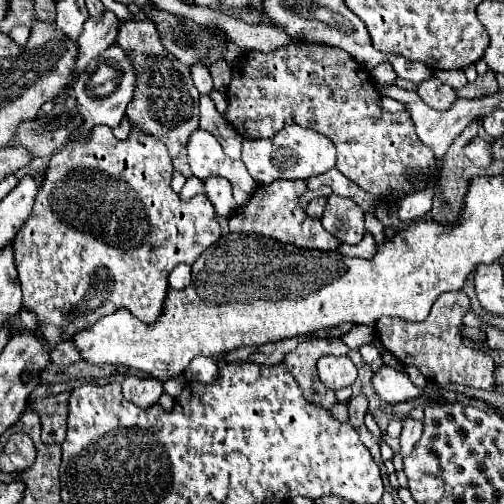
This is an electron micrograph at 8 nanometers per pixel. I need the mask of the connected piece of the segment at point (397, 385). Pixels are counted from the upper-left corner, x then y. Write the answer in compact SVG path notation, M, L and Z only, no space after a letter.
M382 367L380 371L376 371L372 383L380 399L388 405L410 401L422 393L422 389L416 387L404 371L396 371L392 367Z

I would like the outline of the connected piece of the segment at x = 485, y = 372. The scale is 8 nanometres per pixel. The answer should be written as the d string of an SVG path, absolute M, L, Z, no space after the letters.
M454 291L440 295L430 311L430 315L422 323L408 323L404 319L390 319L382 317L376 321L376 335L380 343L398 357L404 365L414 365L420 369L420 373L436 381L440 385L444 383L460 383L480 389L500 389L494 381L494 361L488 353L482 353L478 349L464 347L460 325L462 317L470 311L470 303L466 293Z

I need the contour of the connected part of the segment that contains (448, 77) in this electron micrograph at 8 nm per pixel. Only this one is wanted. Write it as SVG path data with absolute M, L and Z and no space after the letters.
M448 69L448 71L436 71L434 73L442 83L450 85L452 89L460 89L464 87L468 81L466 81L466 75L462 69Z

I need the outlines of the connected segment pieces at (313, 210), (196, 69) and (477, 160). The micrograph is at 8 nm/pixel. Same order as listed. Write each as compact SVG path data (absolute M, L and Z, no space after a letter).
M314 197L308 207L306 207L306 213L310 217L316 217L316 219L322 219L322 213L324 213L324 207L328 203L328 197Z
M192 65L190 71L192 71L192 79L194 79L196 89L198 89L202 95L210 95L210 91L214 89L210 71L208 71L204 65Z
M476 137L474 141L470 141L466 147L464 147L466 155L472 159L472 163L476 167L490 167L492 161L494 161L494 155L492 155L492 149L490 149L490 143L482 137Z

